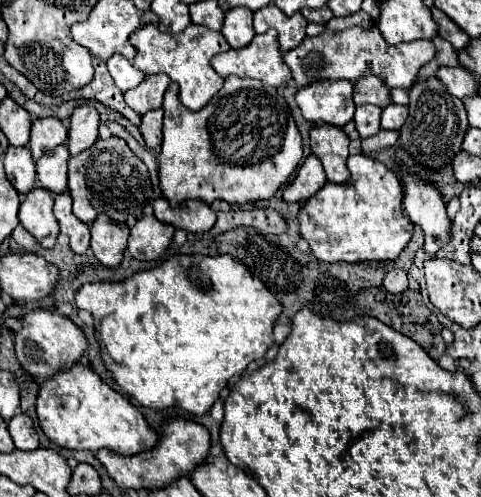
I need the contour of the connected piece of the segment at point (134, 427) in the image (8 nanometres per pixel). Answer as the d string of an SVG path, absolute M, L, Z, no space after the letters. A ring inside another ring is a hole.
M79 365L45 379L37 397L37 415L51 443L75 451L109 449L119 455L137 455L157 445L157 433L147 425L141 411L121 393L111 389L93 371Z

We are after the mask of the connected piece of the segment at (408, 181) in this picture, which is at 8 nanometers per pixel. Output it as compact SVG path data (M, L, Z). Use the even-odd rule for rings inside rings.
M405 175L405 215L425 231L423 251L435 255L451 239L451 221L441 193L431 185Z

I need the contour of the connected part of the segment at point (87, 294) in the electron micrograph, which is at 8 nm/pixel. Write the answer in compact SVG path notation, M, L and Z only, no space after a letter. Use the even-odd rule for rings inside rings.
M173 255L169 257L165 263L161 263L159 267L151 269L151 271L139 271L135 273L133 277L121 281L121 283L85 283L77 295L75 295L75 301L77 301L77 307L79 309L85 309L93 315L93 321L95 321L95 335L97 335L97 341L101 345L101 355L103 355L103 361L107 365L107 369L111 371L113 379L119 383L119 387L131 395L133 399L137 399L137 403L141 407L149 407L149 409L167 409L167 407L181 407L185 409L187 413L191 415L205 415L213 403L219 399L221 395L221 389L229 383L229 379L241 371L245 371L245 367L251 363L251 361L257 361L257 359L263 359L267 349L275 345L275 339L273 339L273 325L277 321L277 317L281 315L281 303L279 299L275 299L275 295L265 287L263 281L255 279L245 265L241 265L235 257L231 255L215 255L215 257L205 257L205 255Z

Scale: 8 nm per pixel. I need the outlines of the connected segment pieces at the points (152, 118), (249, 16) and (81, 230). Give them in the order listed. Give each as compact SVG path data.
M163 109L149 111L149 113L145 113L141 117L139 131L143 135L145 147L149 147L153 151L159 149L159 143L161 143L161 127L163 127Z
M235 7L225 13L225 25L221 29L227 43L233 49L239 49L243 45L249 45L255 37L253 31L253 11L247 7Z
M67 191L55 195L53 211L55 211L55 217L57 217L59 225L61 225L61 233L65 233L69 237L71 249L77 255L87 253L87 249L89 249L89 227L73 215L71 197L69 197Z

